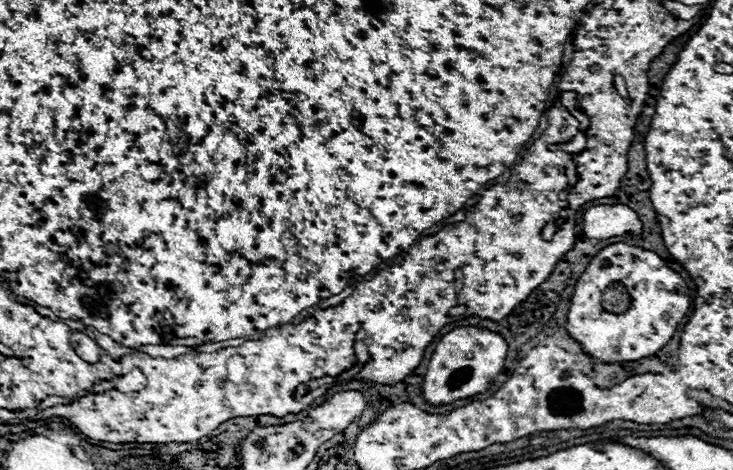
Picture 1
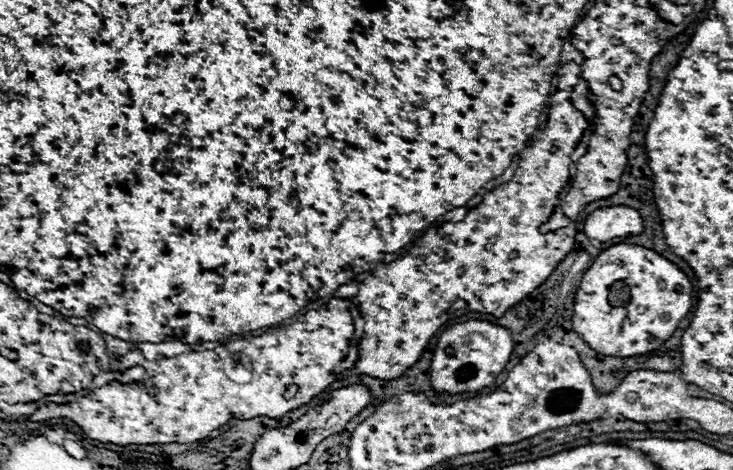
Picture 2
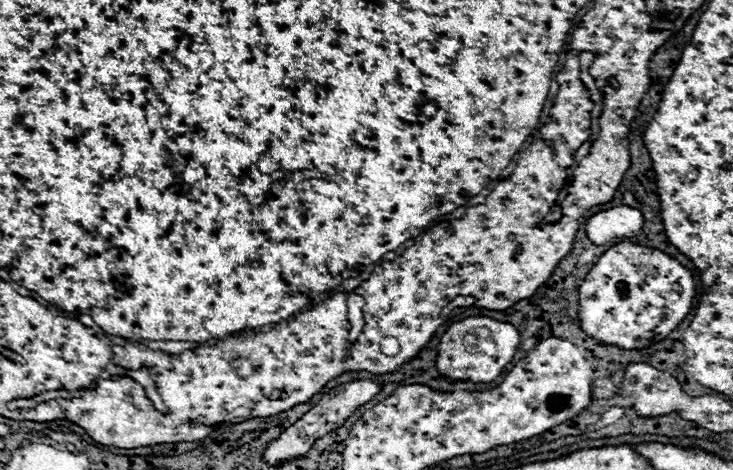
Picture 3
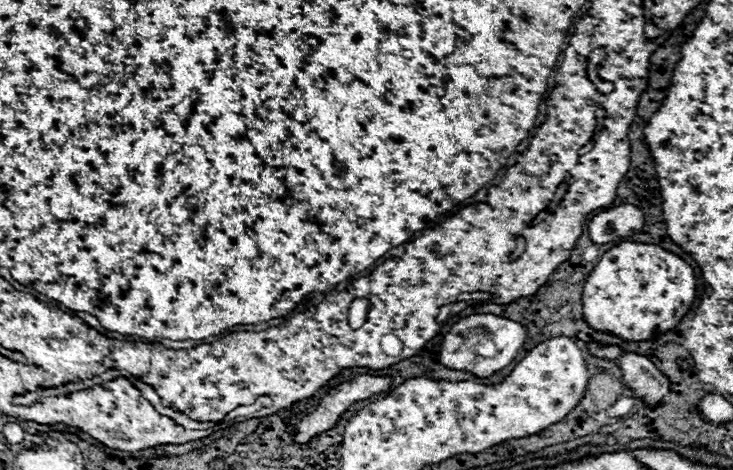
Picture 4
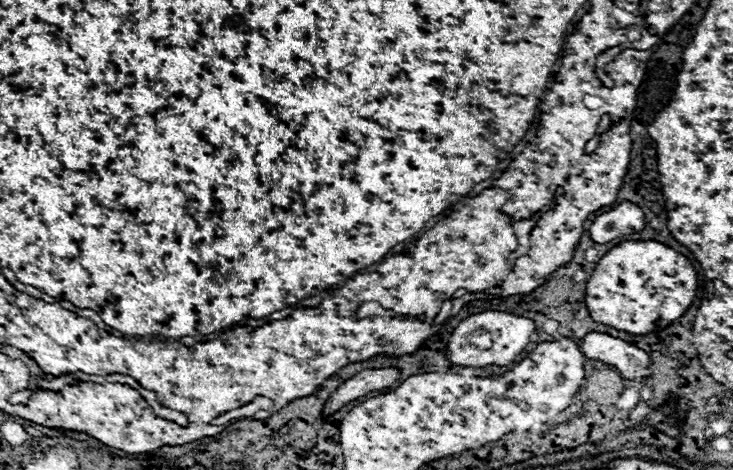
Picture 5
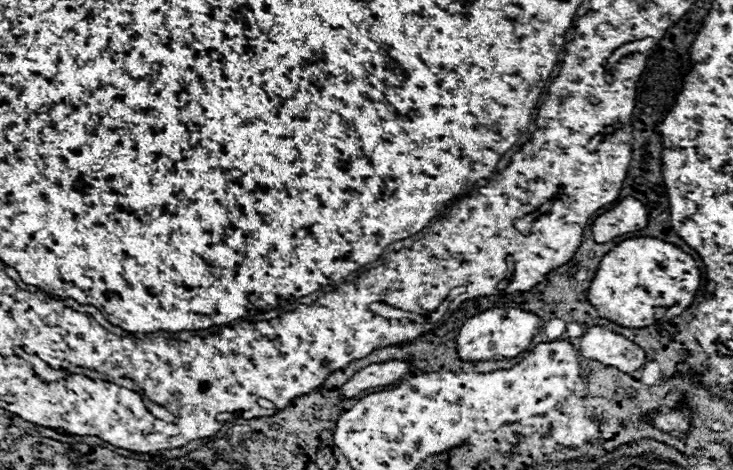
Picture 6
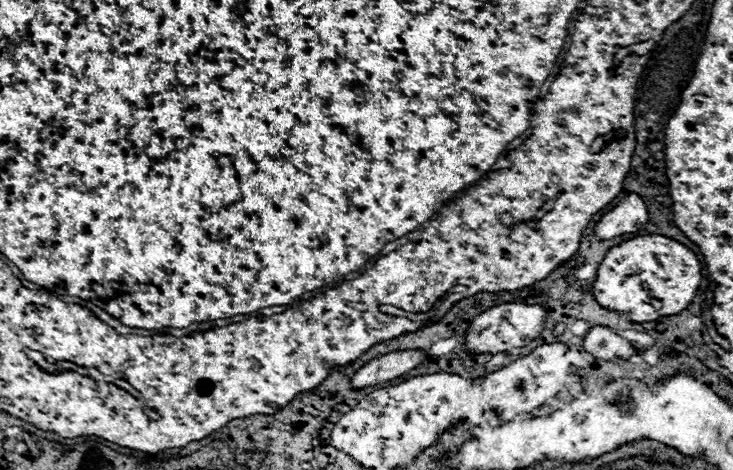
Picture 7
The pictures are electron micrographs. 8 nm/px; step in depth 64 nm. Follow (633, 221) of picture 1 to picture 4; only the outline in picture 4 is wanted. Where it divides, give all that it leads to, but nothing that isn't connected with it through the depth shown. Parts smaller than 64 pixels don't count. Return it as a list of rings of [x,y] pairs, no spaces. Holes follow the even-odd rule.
[[[622,204],[602,214],[596,214],[588,224],[588,234],[594,244],[608,244],[618,236],[634,236],[644,226],[644,214],[640,208]]]

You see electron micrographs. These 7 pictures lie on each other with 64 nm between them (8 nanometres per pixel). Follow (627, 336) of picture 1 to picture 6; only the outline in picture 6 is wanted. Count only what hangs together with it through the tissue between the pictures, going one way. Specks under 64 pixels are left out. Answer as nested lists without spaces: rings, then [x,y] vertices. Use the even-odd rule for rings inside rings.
[[[632,238],[610,250],[590,282],[588,302],[598,314],[624,328],[646,328],[680,316],[694,300],[700,270],[694,258],[656,238]]]

